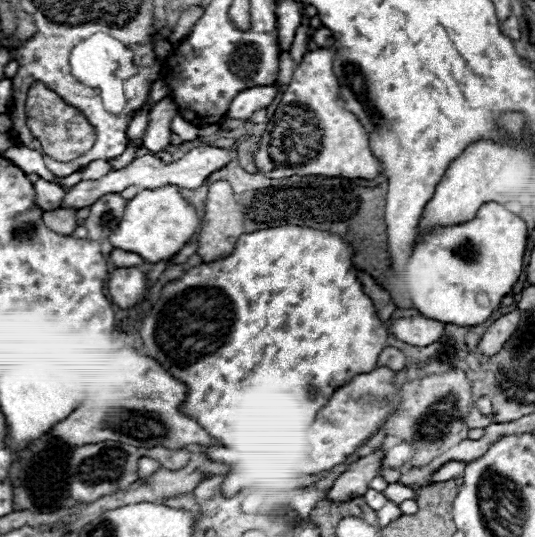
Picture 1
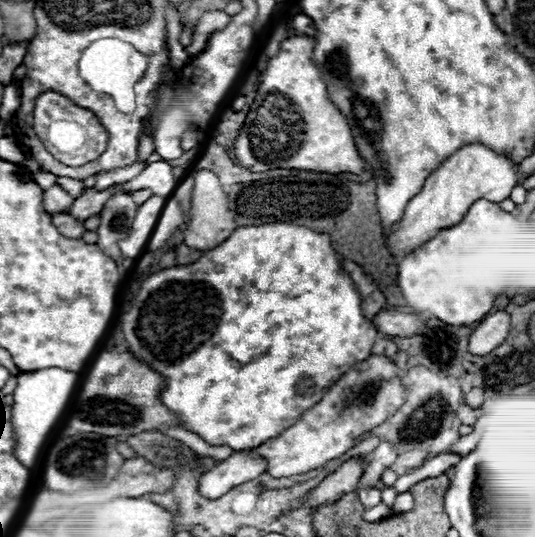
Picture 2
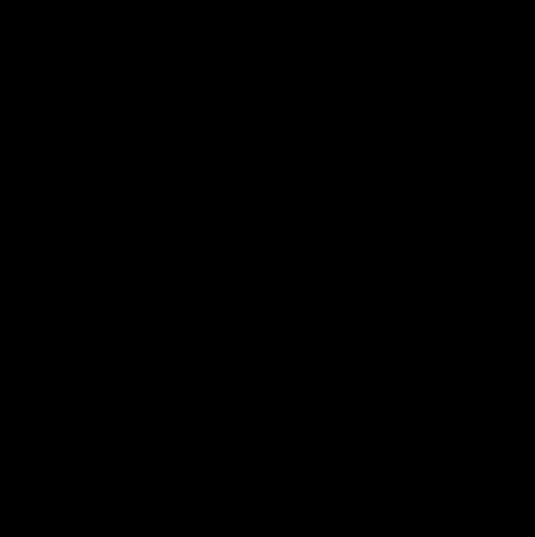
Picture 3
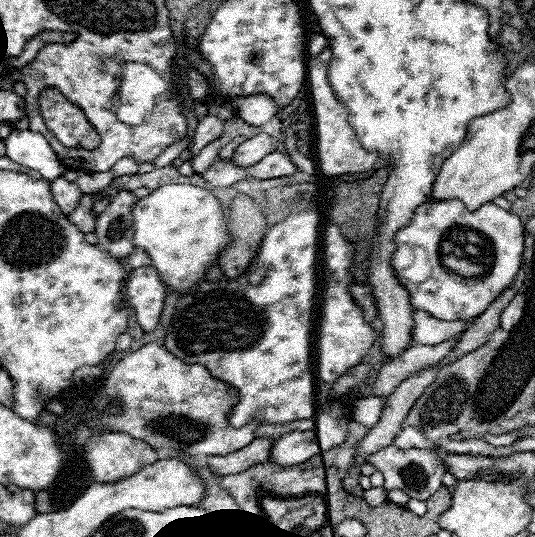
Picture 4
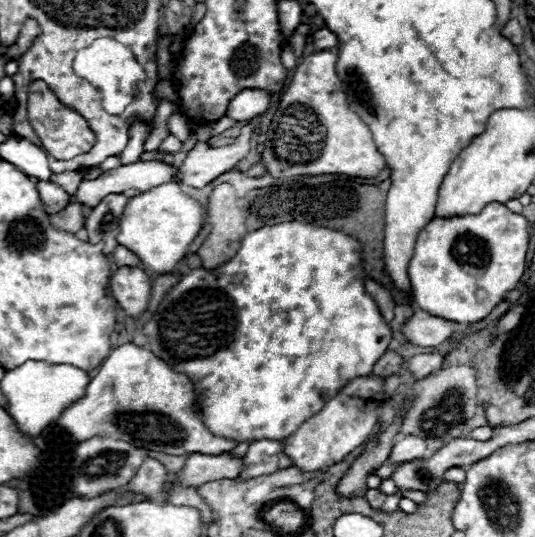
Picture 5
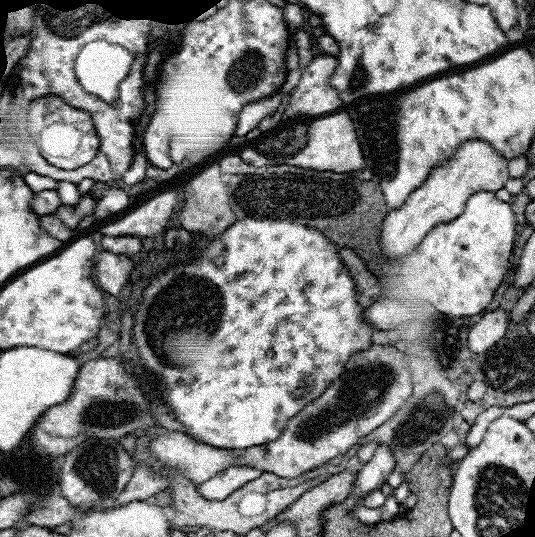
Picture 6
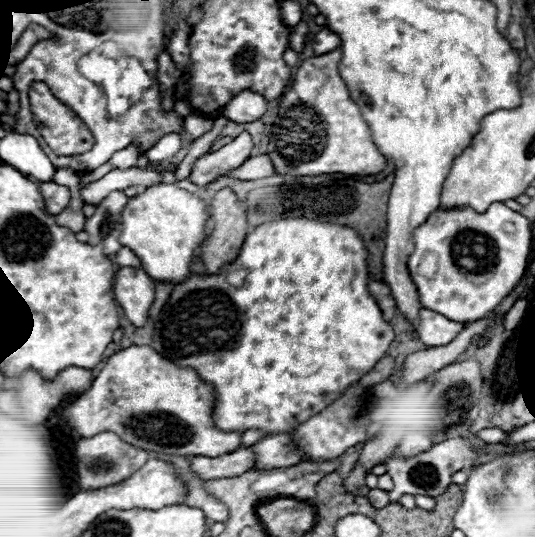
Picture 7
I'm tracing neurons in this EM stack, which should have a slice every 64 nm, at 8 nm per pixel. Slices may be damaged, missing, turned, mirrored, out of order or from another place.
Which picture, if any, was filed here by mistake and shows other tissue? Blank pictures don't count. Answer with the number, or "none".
none

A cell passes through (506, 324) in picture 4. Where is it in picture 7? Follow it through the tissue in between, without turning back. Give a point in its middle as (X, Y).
(513, 318)

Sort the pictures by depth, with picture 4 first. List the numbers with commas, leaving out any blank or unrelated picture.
4, 7, 5, 1, 2, 6

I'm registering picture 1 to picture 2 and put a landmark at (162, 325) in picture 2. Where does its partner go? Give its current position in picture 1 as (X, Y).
(175, 333)

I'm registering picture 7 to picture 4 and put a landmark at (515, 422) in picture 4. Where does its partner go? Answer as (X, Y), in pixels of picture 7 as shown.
(524, 422)

